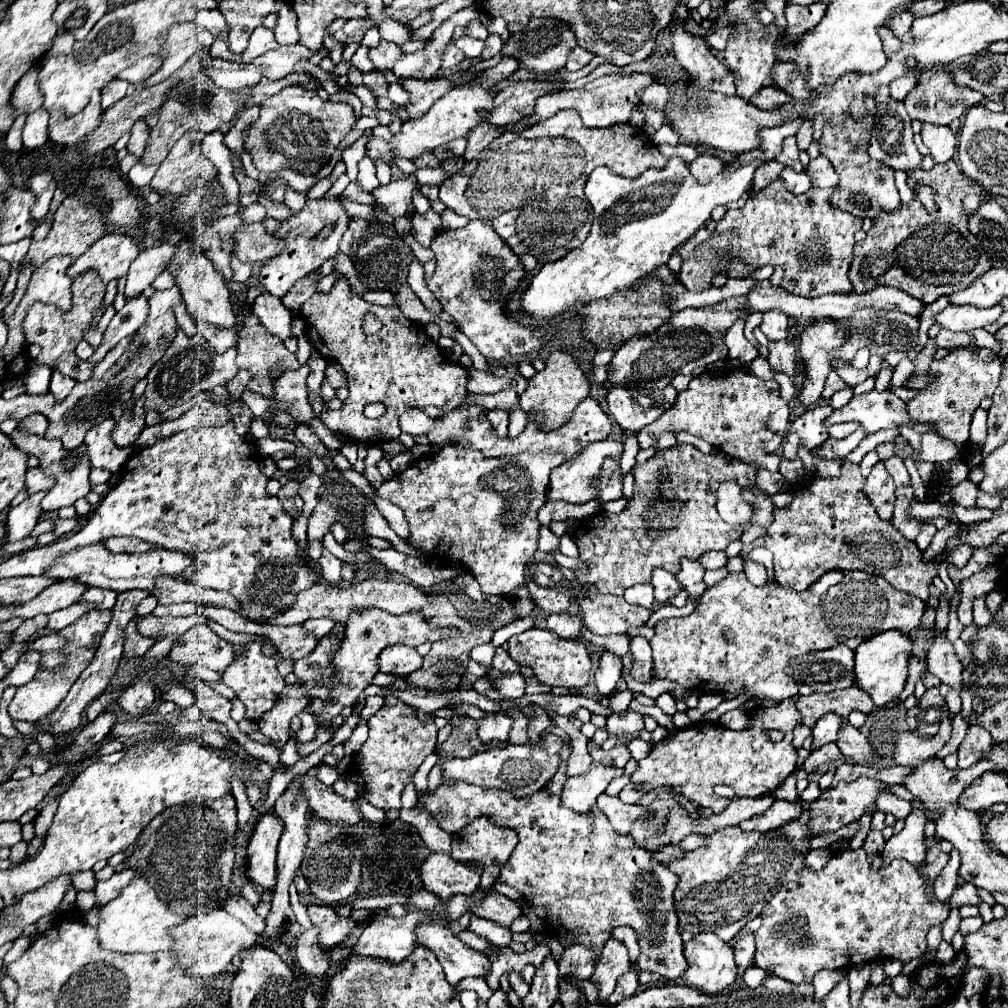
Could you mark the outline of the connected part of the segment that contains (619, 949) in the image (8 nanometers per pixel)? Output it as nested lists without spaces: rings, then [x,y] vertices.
[[[617,939],[607,941],[607,945],[605,945],[605,949],[597,961],[597,967],[591,975],[591,981],[599,987],[599,999],[601,1001],[609,999],[609,995],[615,989],[617,977],[627,973],[629,969],[631,969],[631,963],[629,963],[629,955],[627,955],[625,945]]]

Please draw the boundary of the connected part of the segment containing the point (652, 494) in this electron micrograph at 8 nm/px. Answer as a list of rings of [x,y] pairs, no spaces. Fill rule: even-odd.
[[[677,445],[675,449],[657,451],[655,457],[645,461],[643,465],[635,465],[631,469],[635,477],[633,497],[627,507],[617,513],[595,513],[583,521],[573,531],[573,539],[579,549],[579,559],[587,563],[587,571],[575,571],[575,577],[581,585],[593,585],[603,595],[623,595],[627,587],[635,583],[649,583],[653,569],[661,567],[671,573],[681,569],[681,559],[699,559],[709,551],[727,549],[729,543],[739,540],[744,532],[742,527],[733,527],[723,523],[715,509],[715,491],[719,483],[733,479],[741,487],[753,489],[757,497],[753,503],[755,509],[754,524],[763,528],[769,527],[773,517],[771,497],[757,487],[757,465],[733,459],[725,453],[701,453],[693,445]],[[657,459],[667,459],[669,469],[669,489],[675,491],[673,511],[677,525],[665,531],[649,529],[649,507],[657,507],[657,481],[649,481],[649,467],[657,467]]]

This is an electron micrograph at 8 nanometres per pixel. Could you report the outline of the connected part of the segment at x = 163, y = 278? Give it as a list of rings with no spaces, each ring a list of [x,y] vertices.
[[[163,271],[163,273],[153,281],[153,287],[159,289],[159,291],[165,291],[165,289],[169,289],[169,287],[173,287],[173,285],[175,285],[175,277],[173,277],[169,271]]]

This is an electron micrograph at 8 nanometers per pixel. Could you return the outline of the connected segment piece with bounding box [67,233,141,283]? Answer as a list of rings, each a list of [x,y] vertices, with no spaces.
[[[107,233],[95,241],[87,253],[69,265],[67,275],[75,279],[86,271],[95,271],[105,283],[119,279],[141,252],[138,242],[123,233]]]

